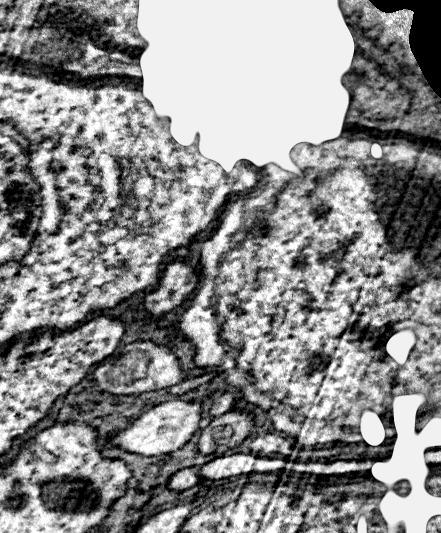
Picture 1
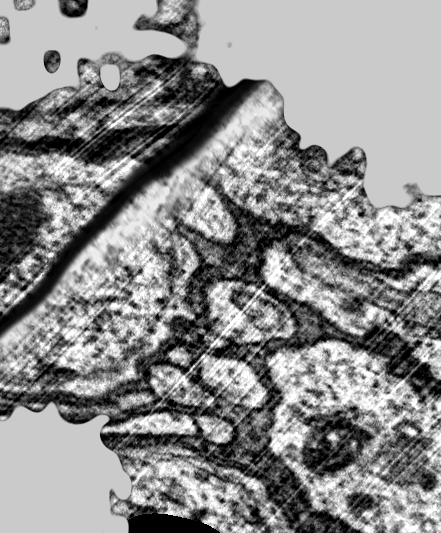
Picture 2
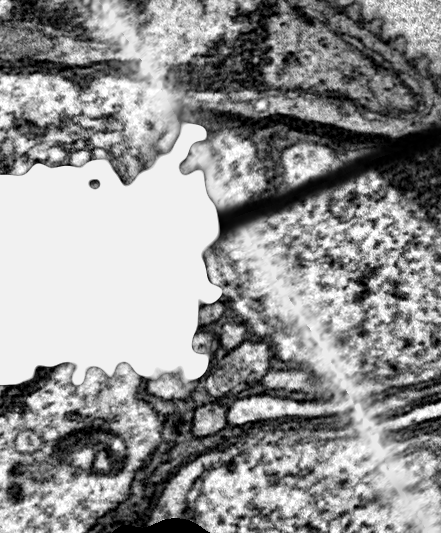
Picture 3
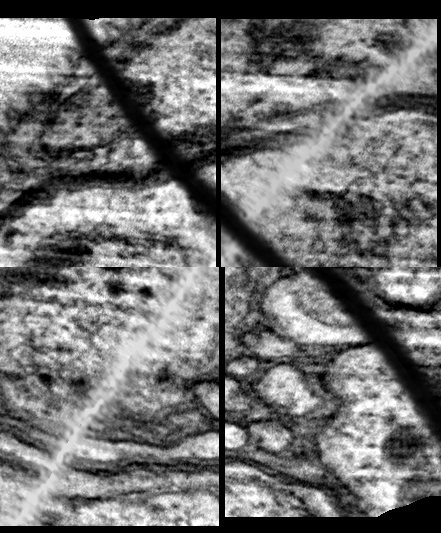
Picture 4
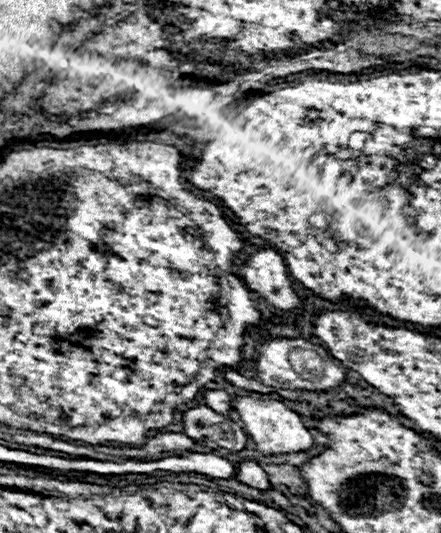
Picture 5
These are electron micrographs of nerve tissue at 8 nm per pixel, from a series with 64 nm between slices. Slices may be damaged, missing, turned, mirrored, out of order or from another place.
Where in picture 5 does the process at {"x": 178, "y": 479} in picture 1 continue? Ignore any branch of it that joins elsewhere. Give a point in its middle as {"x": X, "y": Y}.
{"x": 250, "y": 473}

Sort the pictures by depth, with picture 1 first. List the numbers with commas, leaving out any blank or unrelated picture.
1, 5, 3, 2, 4

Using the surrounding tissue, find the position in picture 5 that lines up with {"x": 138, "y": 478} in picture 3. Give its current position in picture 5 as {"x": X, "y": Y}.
{"x": 318, "y": 519}

